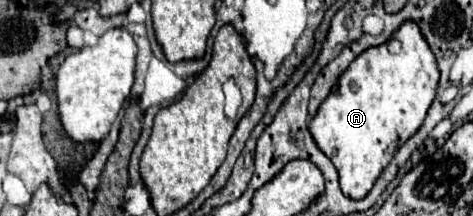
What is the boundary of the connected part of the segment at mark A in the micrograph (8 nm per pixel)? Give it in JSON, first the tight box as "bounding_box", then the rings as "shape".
{"bounding_box":[309,21,439,199],"shape":[[[413,21],[403,23],[393,33],[389,43],[363,51],[349,65],[349,69],[339,77],[339,83],[331,89],[329,97],[321,103],[317,115],[309,121],[309,131],[317,147],[331,159],[339,173],[339,185],[343,195],[347,195],[349,199],[363,199],[371,191],[385,167],[385,159],[391,159],[387,157],[387,147],[401,147],[409,137],[419,131],[425,121],[427,109],[435,99],[438,83],[439,69],[435,57]]]}

